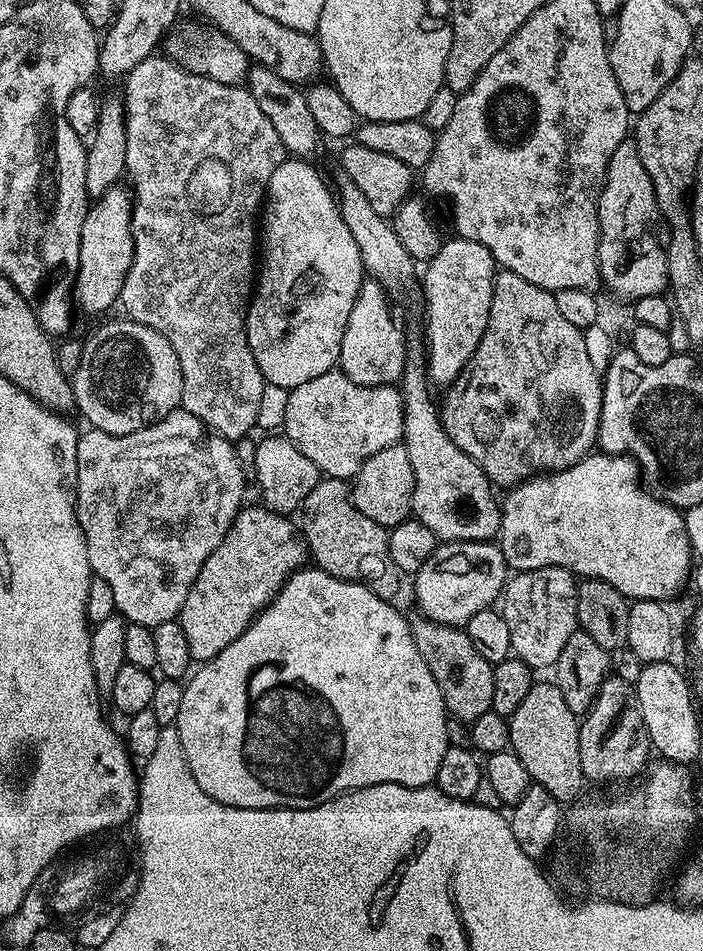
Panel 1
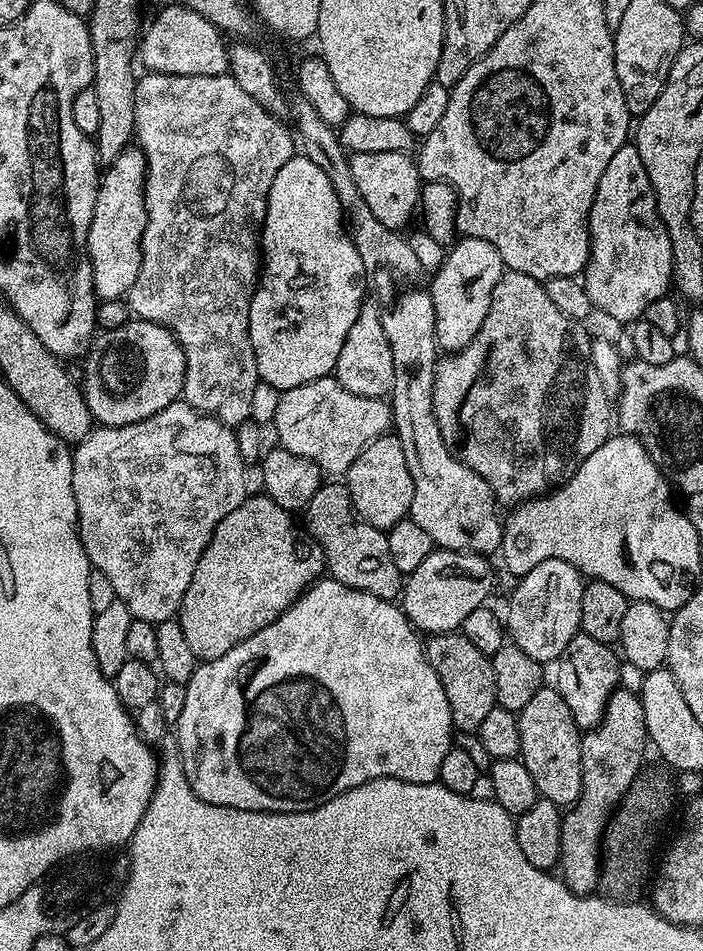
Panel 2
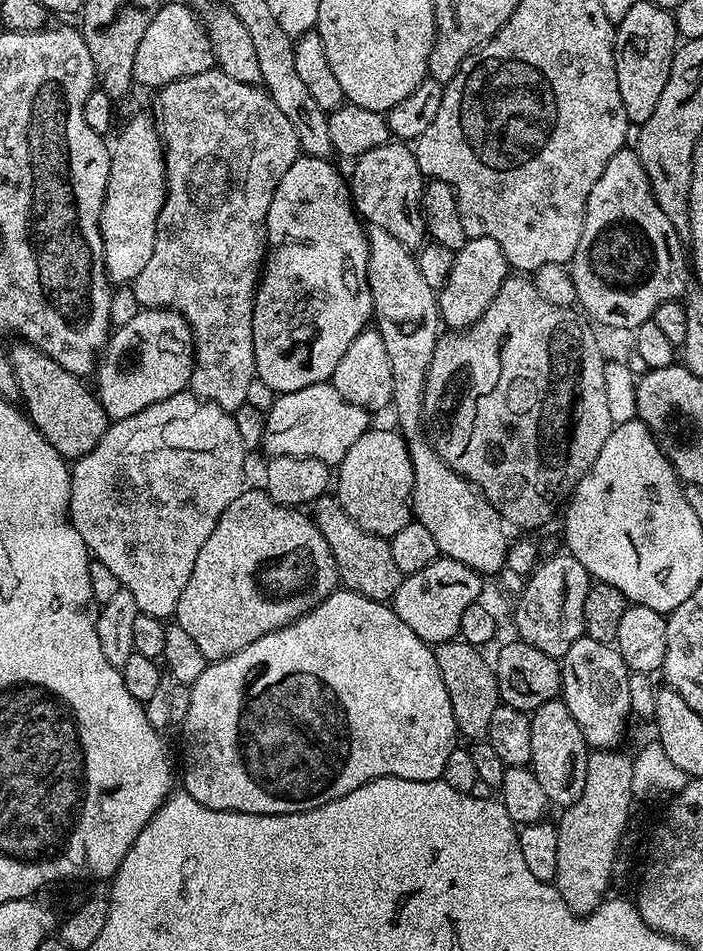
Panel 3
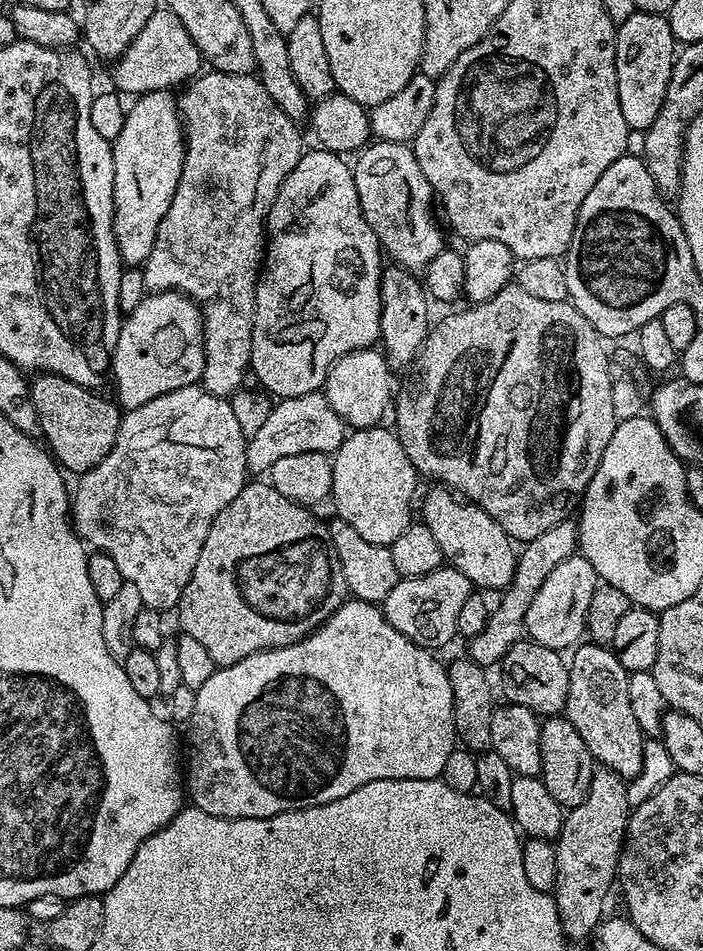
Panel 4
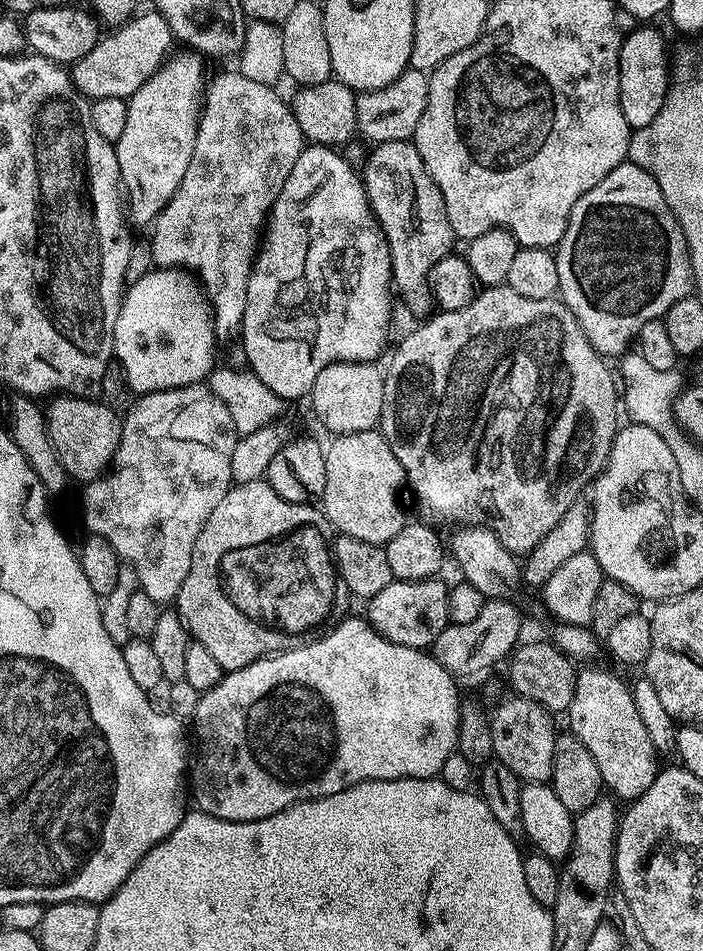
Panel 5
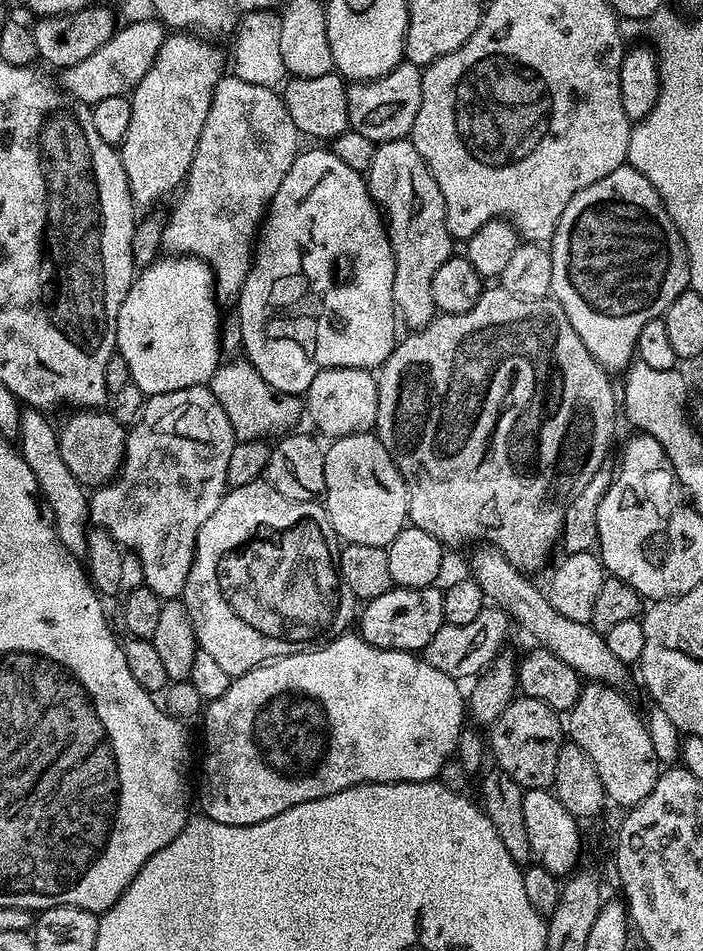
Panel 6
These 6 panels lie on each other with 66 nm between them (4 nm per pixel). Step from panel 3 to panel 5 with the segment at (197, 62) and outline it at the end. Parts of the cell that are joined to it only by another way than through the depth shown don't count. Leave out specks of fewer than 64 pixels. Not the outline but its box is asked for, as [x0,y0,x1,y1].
[71,10,174,100]

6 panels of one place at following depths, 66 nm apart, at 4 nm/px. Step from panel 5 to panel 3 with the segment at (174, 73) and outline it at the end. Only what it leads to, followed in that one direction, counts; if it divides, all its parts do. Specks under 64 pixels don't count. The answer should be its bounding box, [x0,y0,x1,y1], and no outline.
[100,116,166,285]

